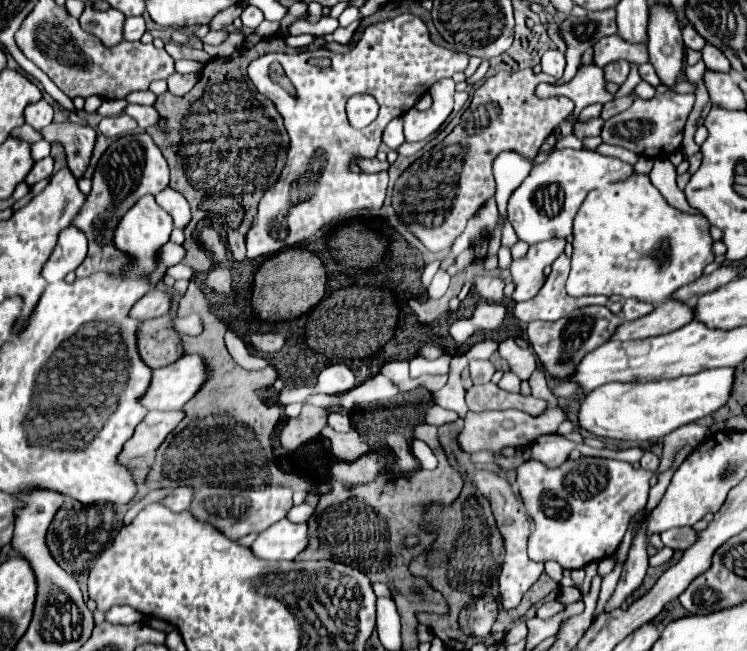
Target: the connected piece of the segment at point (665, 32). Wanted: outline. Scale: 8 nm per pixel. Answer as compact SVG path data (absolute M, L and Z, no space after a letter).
M649 4L649 62L655 66L661 82L673 88L679 82L685 46L677 12L669 4Z

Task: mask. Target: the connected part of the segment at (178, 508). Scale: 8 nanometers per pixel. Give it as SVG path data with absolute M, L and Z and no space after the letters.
M181 486L181 488L175 488L175 490L163 500L163 504L165 504L167 508L171 508L173 512L183 512L183 510L189 508L191 498L193 498L193 490L187 488L187 486Z

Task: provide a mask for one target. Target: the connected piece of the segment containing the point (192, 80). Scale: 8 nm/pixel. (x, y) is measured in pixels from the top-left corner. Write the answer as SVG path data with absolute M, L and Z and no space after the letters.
M175 74L171 76L171 80L167 80L169 84L169 92L175 96L185 96L199 80L199 74Z

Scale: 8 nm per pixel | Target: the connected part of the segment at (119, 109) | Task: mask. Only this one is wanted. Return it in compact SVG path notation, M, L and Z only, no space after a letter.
M125 99L104 100L97 112L103 117L117 116L121 114L127 105Z

